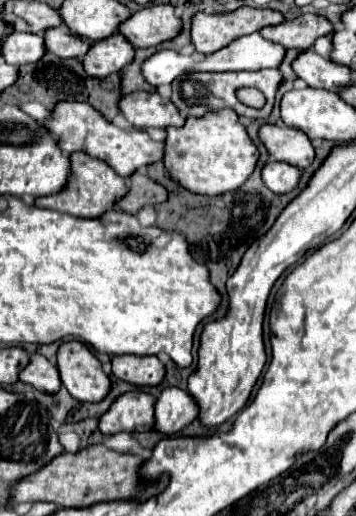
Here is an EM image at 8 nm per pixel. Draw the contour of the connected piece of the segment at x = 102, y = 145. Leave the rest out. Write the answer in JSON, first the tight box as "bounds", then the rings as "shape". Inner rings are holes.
{"bounds":[43,101,163,177],"shape":[[[59,101],[51,115],[43,119],[43,127],[57,137],[57,145],[63,153],[75,153],[83,151],[95,159],[105,161],[115,173],[121,177],[129,177],[129,173],[135,173],[137,169],[155,163],[163,157],[163,143],[153,141],[145,131],[131,129],[125,131],[113,123],[109,123],[99,111],[95,111],[89,103],[79,101]]]}

